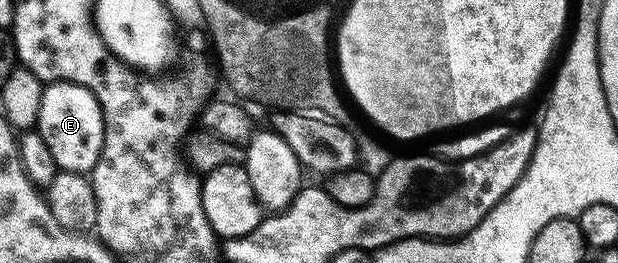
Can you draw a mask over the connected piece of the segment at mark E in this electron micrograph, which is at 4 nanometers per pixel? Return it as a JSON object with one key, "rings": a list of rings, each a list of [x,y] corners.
{"rings":[[[67,81],[47,84],[42,90],[40,115],[36,132],[48,143],[52,159],[56,159],[59,170],[68,173],[89,174],[96,167],[104,143],[102,109],[88,89]]]}

